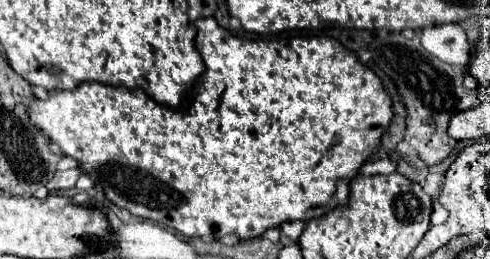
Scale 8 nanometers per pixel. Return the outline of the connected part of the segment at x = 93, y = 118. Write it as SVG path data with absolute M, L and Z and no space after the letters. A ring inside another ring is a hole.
M201 18L197 20L197 36L195 48L199 50L205 72L197 78L195 86L189 90L185 100L177 108L167 108L149 98L141 88L113 88L99 82L81 82L75 90L49 90L47 100L33 100L29 104L29 120L45 136L59 146L63 156L71 156L79 160L79 168L87 176L95 176L95 182L103 188L107 200L117 204L119 208L129 210L133 216L149 218L153 222L165 224L187 238L193 236L207 236L207 238L221 238L225 234L237 234L241 240L259 238L265 230L281 226L283 222L291 220L309 220L315 216L323 216L325 212L341 206L349 198L349 184L357 176L359 166L367 160L367 156L377 150L381 136L389 128L393 118L391 98L381 86L381 80L363 66L357 56L339 44L339 40L331 36L289 36L289 38L271 38L271 40L243 40L233 36L229 30L221 28L215 18Z

